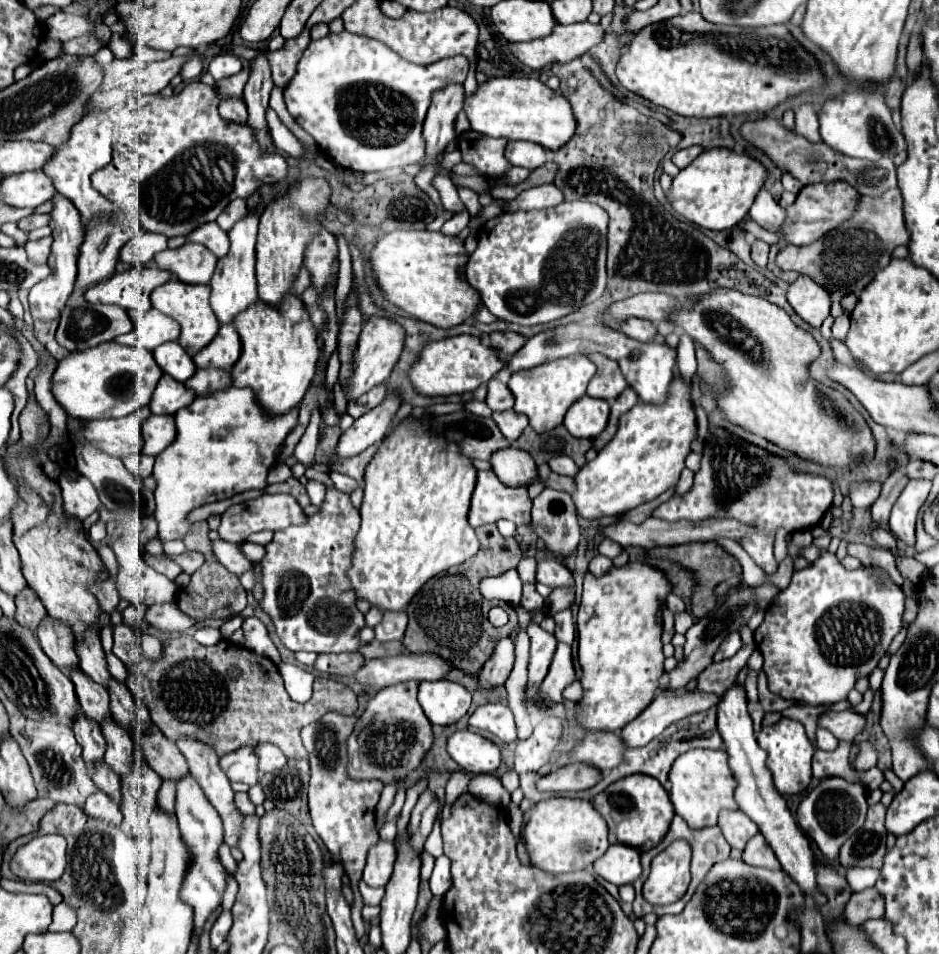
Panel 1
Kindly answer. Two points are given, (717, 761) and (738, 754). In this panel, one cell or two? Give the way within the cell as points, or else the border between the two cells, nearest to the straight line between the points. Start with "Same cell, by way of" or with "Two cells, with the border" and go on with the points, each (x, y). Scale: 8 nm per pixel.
Two cells, with the border (723, 748), (727, 752), (728, 764), (732, 769), (733, 777), (737, 781), (734, 796), (738, 810)

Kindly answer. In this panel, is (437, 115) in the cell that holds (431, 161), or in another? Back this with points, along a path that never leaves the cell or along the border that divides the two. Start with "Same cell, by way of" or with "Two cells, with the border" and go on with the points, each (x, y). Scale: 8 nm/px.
Same cell, by way of (432, 154)

